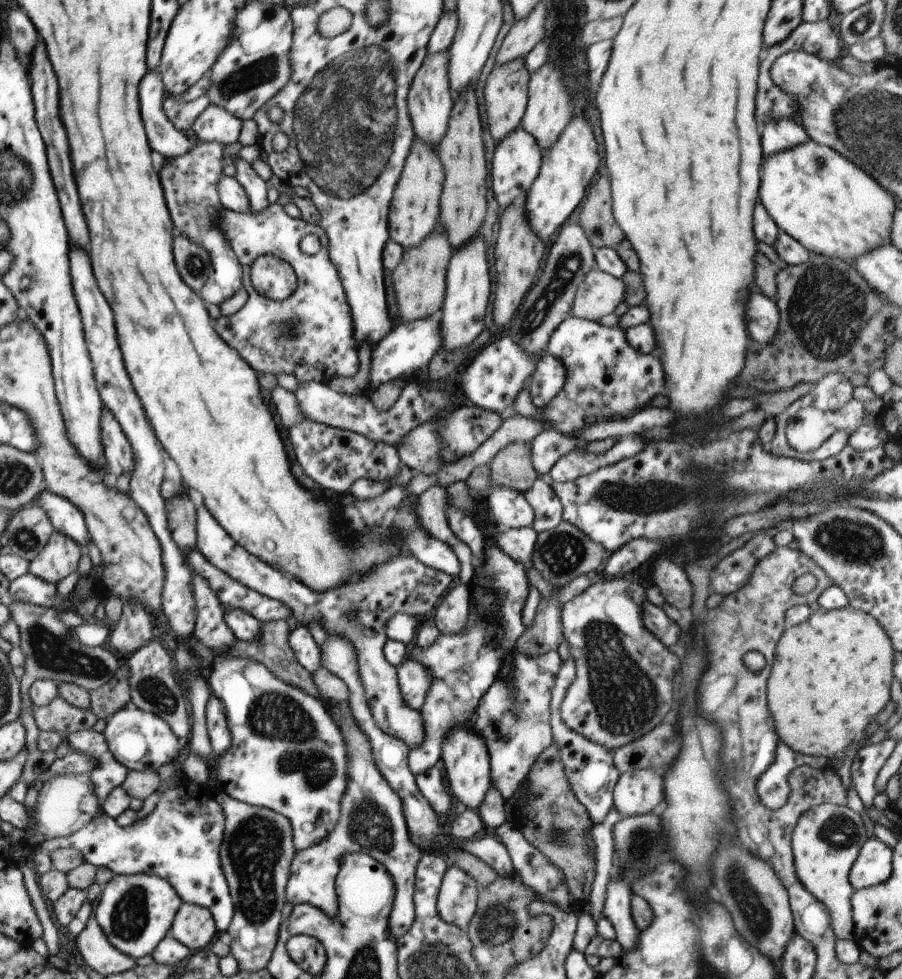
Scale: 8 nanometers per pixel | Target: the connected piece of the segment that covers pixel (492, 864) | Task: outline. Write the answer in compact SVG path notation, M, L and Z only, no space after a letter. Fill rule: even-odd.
M485 836L479 840L461 842L461 848L471 852L473 856L477 856L479 860L483 860L489 868L493 868L501 876L509 876L513 870L505 844L495 836Z

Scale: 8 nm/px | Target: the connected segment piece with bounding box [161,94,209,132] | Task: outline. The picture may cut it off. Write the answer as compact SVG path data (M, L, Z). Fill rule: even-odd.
M165 96L161 108L165 112L165 116L169 118L169 122L173 124L173 128L179 132L179 130L189 130L191 124L197 120L197 116L209 106L209 100L207 96L199 96L191 102L179 102L177 98L173 96Z

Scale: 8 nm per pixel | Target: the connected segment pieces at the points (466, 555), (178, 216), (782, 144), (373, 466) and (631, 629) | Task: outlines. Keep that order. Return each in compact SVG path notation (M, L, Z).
M433 484L429 486L417 500L417 506L413 508L415 514L419 516L421 520L421 526L425 526L425 532L431 532L433 538L437 540L443 540L447 542L457 560L459 560L459 574L455 578L455 582L463 584L465 588L471 588L471 578L473 578L473 558L471 558L471 552L469 548L459 542L455 538L455 534L449 530L449 524L447 524L447 494L445 494L445 488L441 484Z
M201 142L193 144L185 154L171 158L169 164L159 170L161 186L163 186L163 196L167 210L171 214L171 220L175 228L187 236L193 242L199 242L205 246L209 252L209 260L213 266L213 276L205 282L201 288L201 296L209 304L221 304L233 298L241 286L243 286L243 268L239 266L239 260L235 258L233 250L225 244L223 236L219 234L217 226L213 224L213 212L219 208L219 198L215 192L215 182L219 176L223 176L223 166L221 166L221 154L223 154L221 142Z
M777 118L775 122L767 120L763 124L763 132L761 132L763 156L789 148L789 146L795 146L795 144L801 144L805 140L809 140L809 138L795 118Z
M301 420L293 424L287 432L289 442L293 446L293 454L303 468L303 472L317 482L323 490L331 492L349 492L355 480L371 480L385 484L385 492L393 486L395 476L401 468L399 452L393 446L383 442L369 440L365 436L329 428L323 424L315 424L311 420Z
M625 576L591 584L561 608L563 644L567 644L569 660L575 666L575 678L559 704L561 722L575 734L597 742L611 752L647 734L647 730L663 720L673 704L673 670L677 668L677 660L649 630L645 630L639 610L643 600L647 600L645 590L637 582L633 582L631 576Z

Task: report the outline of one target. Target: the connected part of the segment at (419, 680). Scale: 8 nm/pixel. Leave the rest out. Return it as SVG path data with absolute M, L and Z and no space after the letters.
M405 660L397 668L397 686L403 706L419 712L429 686L429 674L425 674L425 668L421 668L417 662Z

